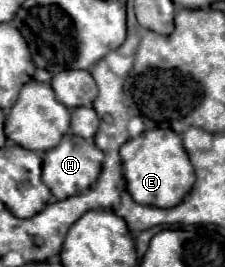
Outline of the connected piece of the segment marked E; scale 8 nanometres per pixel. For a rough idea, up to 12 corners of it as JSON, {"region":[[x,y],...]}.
{"region":[[146,130],[120,148],[138,204],[172,208],[194,184],[182,138]]}

